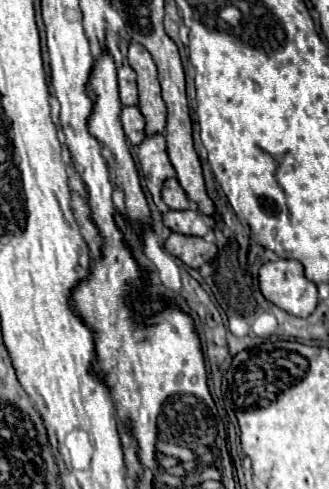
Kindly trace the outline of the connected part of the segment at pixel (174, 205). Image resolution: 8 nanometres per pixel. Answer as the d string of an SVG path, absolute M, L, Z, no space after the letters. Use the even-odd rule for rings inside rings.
M174 177L164 183L162 199L170 209L188 209L188 197L186 197L184 189L180 187L178 179L174 179Z

